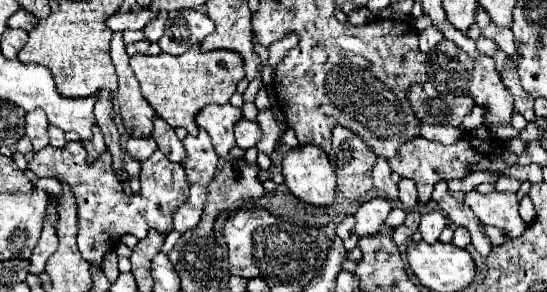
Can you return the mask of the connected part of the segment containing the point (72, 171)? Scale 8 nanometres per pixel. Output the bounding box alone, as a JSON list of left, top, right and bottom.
[28,141,188,267]

